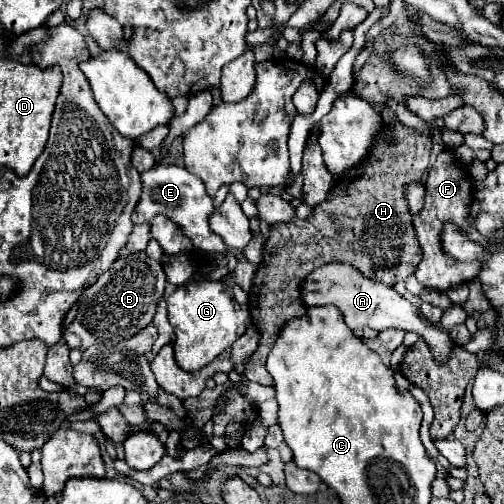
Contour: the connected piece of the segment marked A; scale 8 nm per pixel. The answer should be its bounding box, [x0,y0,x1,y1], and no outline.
[301,263,451,361]

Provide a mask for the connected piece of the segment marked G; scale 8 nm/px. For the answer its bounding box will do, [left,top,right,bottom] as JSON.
[167,281,249,373]

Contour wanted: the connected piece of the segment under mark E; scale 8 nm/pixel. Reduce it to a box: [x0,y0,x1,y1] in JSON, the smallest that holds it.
[135,163,241,255]

